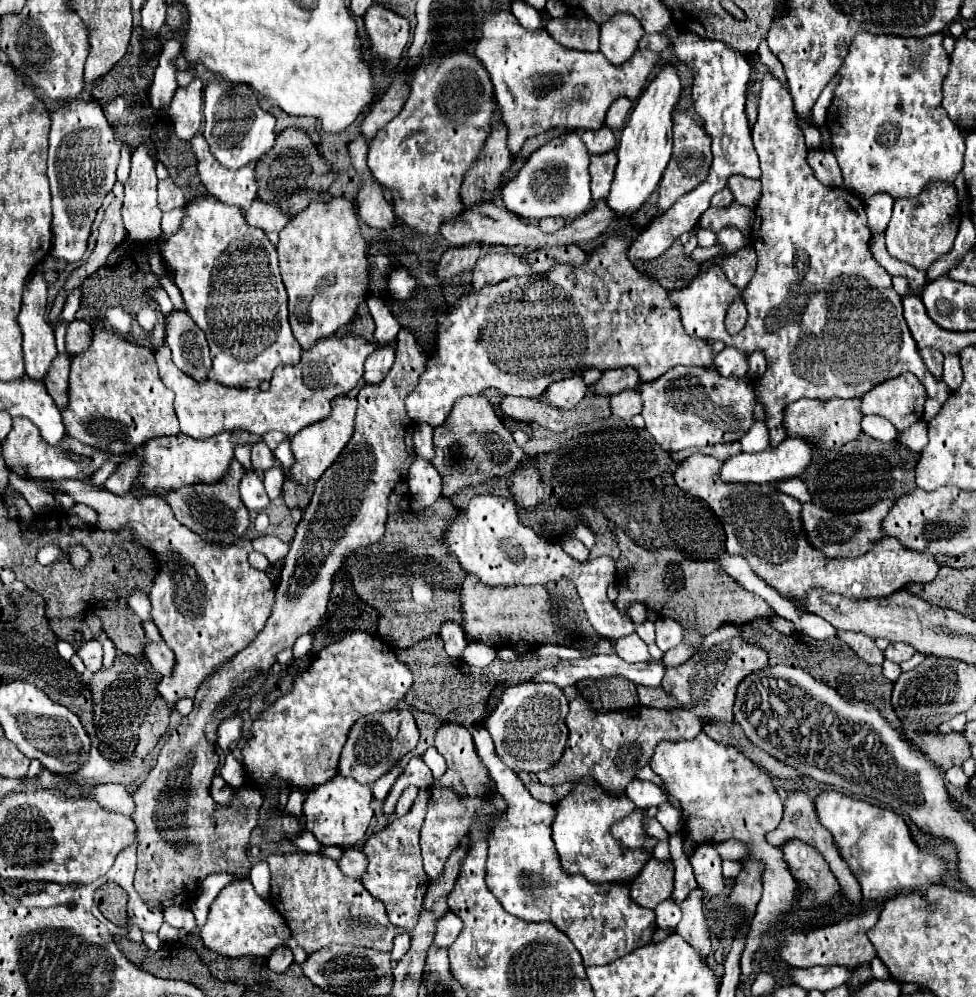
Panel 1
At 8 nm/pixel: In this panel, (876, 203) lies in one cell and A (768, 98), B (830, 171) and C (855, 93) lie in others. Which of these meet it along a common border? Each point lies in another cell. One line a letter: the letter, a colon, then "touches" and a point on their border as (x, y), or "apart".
A: touches (867, 223)
B: apart
C: touches (882, 192)

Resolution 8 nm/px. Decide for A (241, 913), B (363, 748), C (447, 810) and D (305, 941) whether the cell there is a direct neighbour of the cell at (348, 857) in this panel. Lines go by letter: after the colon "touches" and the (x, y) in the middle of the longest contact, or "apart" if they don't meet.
A: apart
B: apart
C: apart
D: touches (345, 874)

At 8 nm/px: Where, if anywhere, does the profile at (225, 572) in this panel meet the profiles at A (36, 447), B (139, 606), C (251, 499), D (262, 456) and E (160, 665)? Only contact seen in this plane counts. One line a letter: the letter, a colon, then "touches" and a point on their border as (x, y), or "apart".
A: touches (66, 479)
B: touches (150, 608)
C: apart
D: apart
E: touches (174, 658)

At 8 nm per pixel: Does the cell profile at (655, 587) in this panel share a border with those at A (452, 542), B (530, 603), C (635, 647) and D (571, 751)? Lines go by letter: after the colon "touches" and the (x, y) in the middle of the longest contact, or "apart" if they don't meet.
A: touches (617, 608)
B: apart
C: apart
D: touches (716, 629)

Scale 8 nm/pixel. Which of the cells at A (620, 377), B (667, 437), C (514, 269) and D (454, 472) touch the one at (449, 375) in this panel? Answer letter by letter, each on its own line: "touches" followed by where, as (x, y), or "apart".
A: touches (624, 367)
B: touches (672, 367)
C: touches (503, 279)
D: touches (453, 405)

